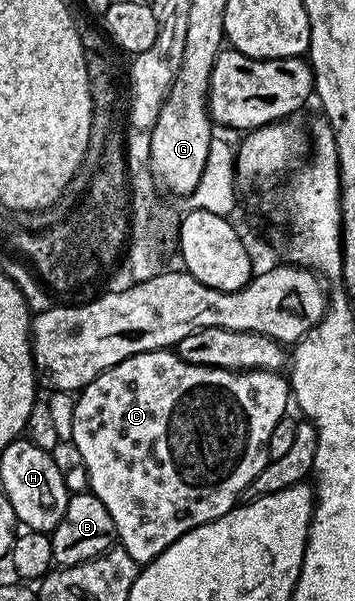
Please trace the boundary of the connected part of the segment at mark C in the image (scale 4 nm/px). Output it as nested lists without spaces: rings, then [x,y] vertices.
[[[171,349],[147,350],[141,354],[131,354],[126,360],[114,364],[114,368],[102,371],[75,395],[73,436],[70,442],[72,446],[76,445],[76,450],[80,453],[79,461],[88,473],[91,493],[96,494],[102,504],[106,504],[106,512],[110,512],[114,520],[119,545],[135,562],[147,564],[154,561],[163,550],[170,548],[174,540],[202,524],[218,520],[223,514],[229,514],[233,506],[241,501],[244,489],[270,460],[270,432],[274,432],[274,424],[278,424],[278,420],[286,417],[287,410],[284,409],[288,402],[290,406],[290,382],[283,373],[274,370],[219,370],[213,366],[192,366]]]

